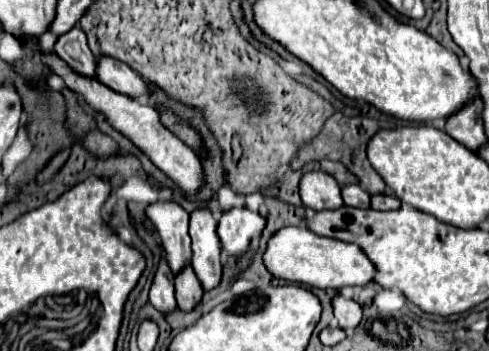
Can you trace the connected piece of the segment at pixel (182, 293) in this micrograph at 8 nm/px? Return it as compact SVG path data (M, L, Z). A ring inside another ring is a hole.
M186 266L176 276L176 300L178 300L178 308L182 312L192 312L200 304L202 294L204 294L204 290L202 290L196 274L192 272L190 266Z

